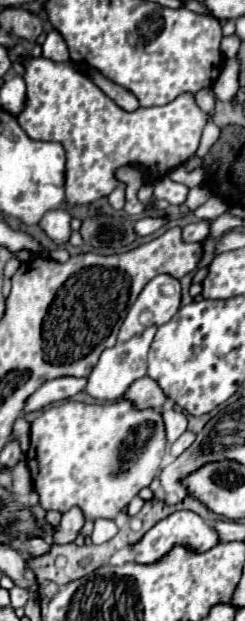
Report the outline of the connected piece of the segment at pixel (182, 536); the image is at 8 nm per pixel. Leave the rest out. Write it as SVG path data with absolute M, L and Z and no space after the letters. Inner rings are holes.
M177 511L147 531L145 537L133 545L133 549L139 551L137 563L149 565L157 563L157 559L163 559L177 545L205 553L217 543L221 543L217 531L209 527L199 515L191 511Z

